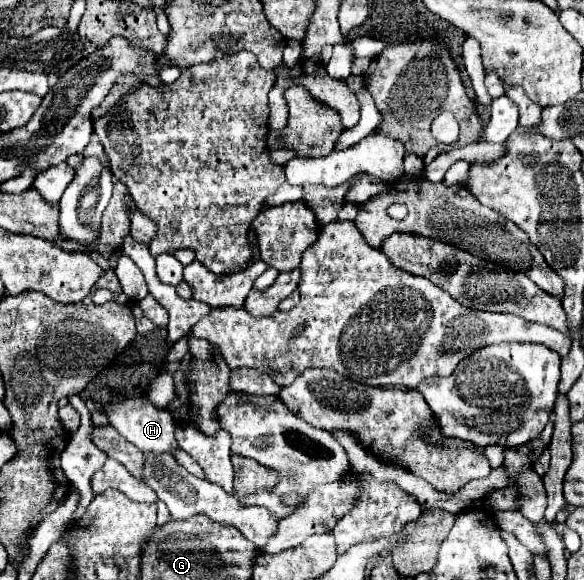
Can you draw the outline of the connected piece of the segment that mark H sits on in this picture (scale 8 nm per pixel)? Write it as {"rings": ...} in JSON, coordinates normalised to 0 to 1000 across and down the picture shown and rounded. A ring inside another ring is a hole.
{"rings":[[[219,686],[212,693],[192,697],[192,707],[185,710],[188,731],[233,772],[240,772],[247,783],[291,783],[301,786],[305,762],[301,762],[301,728],[291,710],[271,707],[264,697],[257,697],[250,686]]]}

